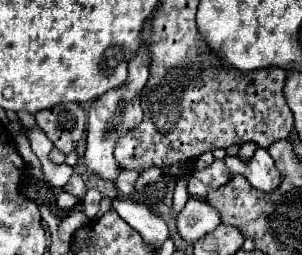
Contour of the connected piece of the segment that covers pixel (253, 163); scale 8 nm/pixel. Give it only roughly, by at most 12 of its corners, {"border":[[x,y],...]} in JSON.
{"border":[[266,149],[250,161],[226,157],[232,175],[244,175],[260,191],[274,191],[282,173]]}

